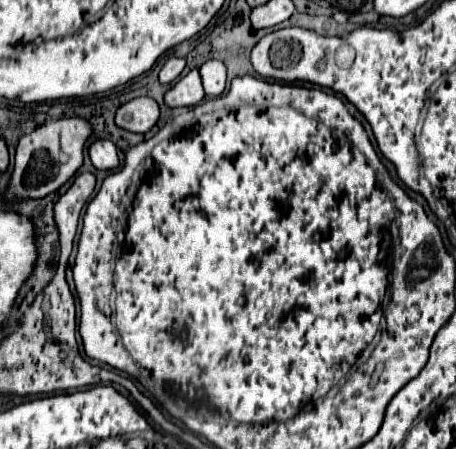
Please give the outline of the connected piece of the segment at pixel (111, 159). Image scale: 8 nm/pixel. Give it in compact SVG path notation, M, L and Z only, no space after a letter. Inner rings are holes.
M96 139L90 149L88 149L88 155L90 155L90 161L96 169L114 169L118 167L118 153L116 153L116 147L112 141L108 139Z

